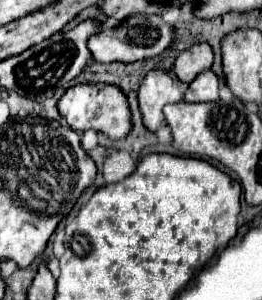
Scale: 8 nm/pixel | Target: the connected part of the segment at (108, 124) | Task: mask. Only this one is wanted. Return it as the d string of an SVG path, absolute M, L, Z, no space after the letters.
M74 85L58 101L58 113L74 131L100 131L110 139L124 139L130 133L130 109L124 93L112 85Z

